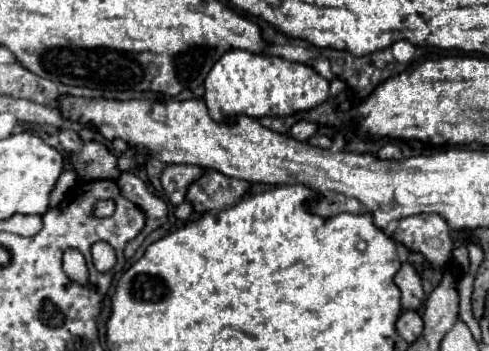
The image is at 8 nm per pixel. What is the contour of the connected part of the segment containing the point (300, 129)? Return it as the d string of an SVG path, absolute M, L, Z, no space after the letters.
M299 121L297 125L293 125L291 135L297 137L297 139L301 139L301 141L305 141L305 139L309 139L315 131L317 131L317 125L315 125L315 123L311 123L311 121Z

